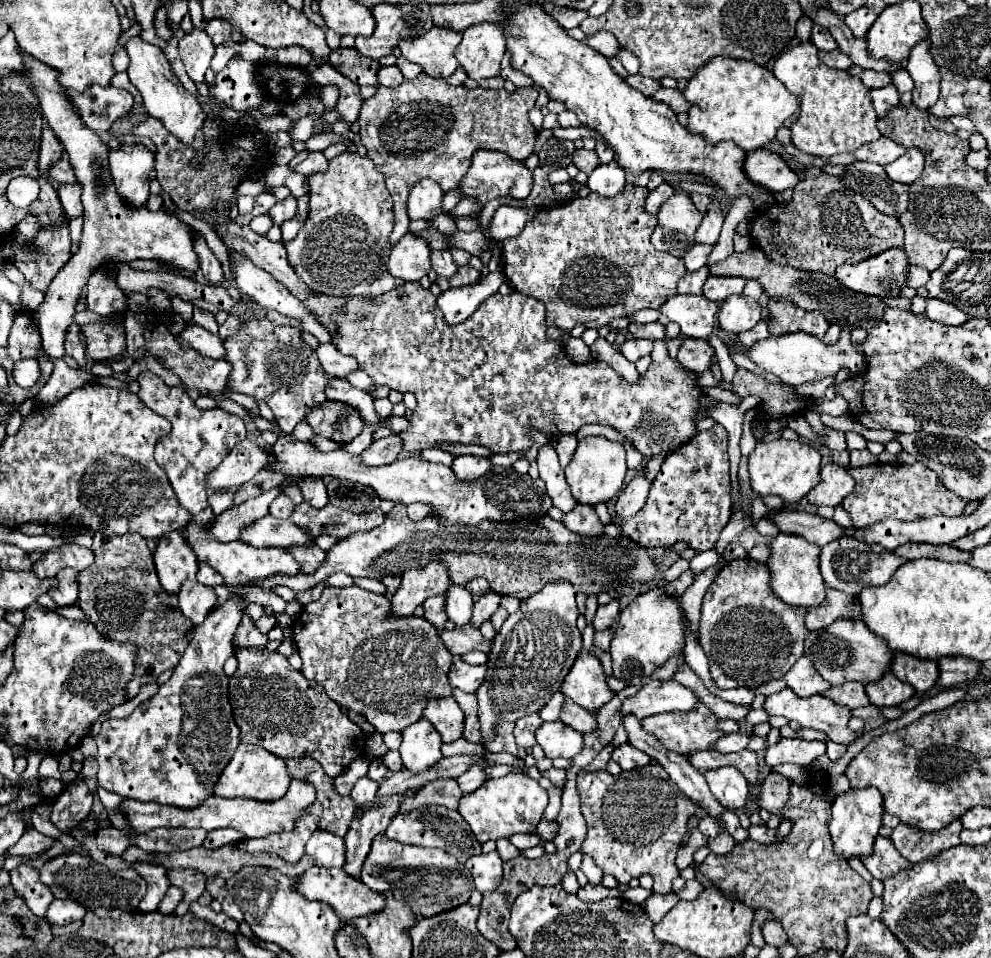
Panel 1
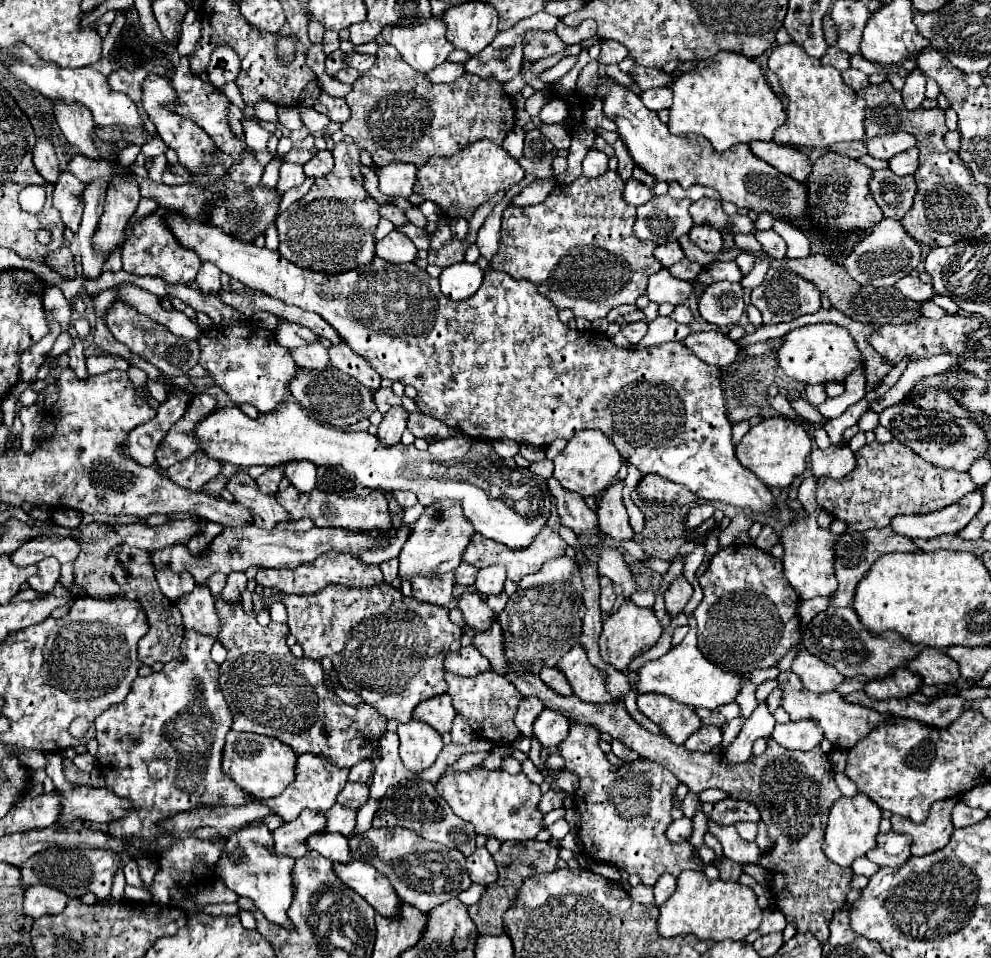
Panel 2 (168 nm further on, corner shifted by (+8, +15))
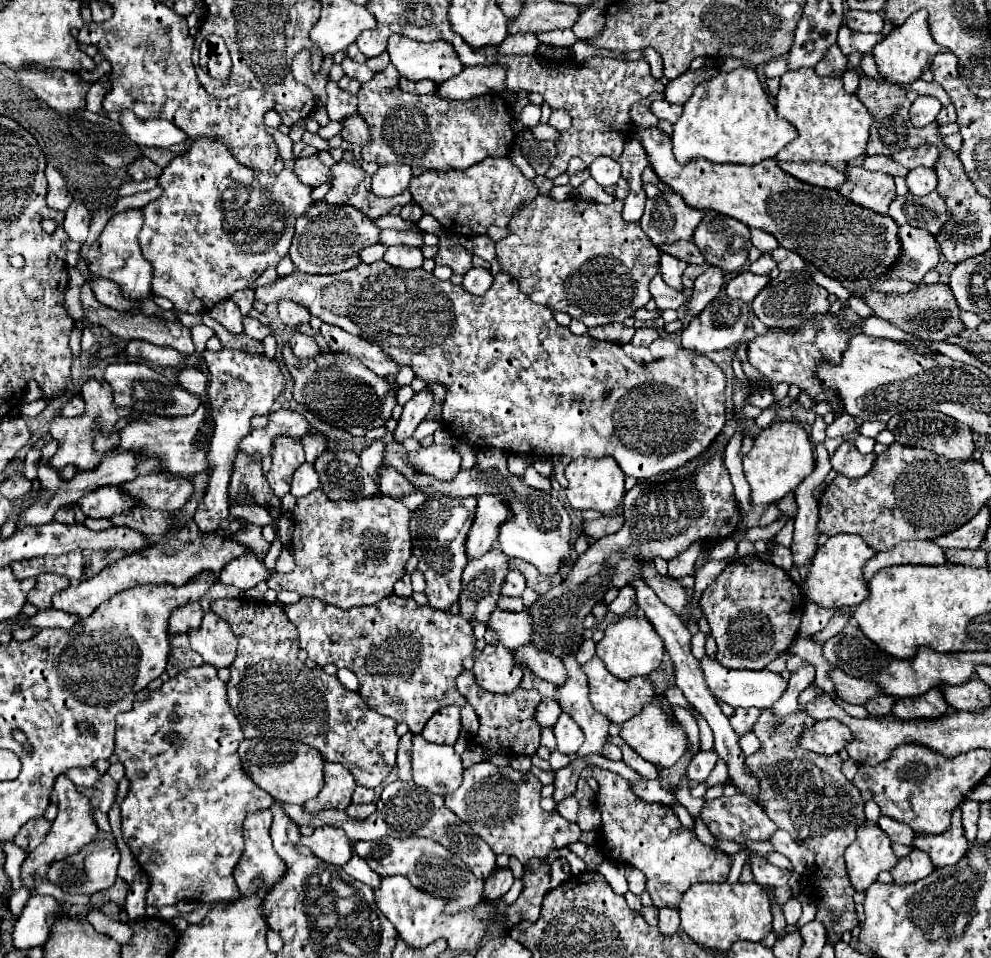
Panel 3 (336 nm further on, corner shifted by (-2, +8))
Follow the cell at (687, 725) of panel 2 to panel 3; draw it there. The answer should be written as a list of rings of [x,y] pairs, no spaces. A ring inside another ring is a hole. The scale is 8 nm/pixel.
[[[657,693],[647,705],[643,705],[643,711],[639,715],[635,715],[635,719],[629,719],[627,723],[623,723],[621,729],[621,737],[627,741],[629,747],[633,747],[645,761],[659,765],[663,769],[671,767],[673,763],[677,763],[685,751],[687,751],[687,733],[683,731],[681,723],[677,719],[669,721],[669,713],[663,709],[661,701],[665,699],[665,695]]]

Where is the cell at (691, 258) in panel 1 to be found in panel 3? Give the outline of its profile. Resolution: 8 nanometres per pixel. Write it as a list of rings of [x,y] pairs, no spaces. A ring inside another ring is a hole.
[[[661,253],[661,275],[665,279],[665,283],[673,285],[673,287],[681,287],[681,275],[685,271],[687,263],[679,261],[677,257],[671,257],[669,253]]]

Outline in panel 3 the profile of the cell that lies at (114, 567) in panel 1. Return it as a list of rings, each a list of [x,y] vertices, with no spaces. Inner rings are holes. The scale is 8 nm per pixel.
[[[179,633],[179,635],[169,635],[169,645],[171,645],[171,657],[167,663],[167,673],[171,677],[175,677],[179,671],[189,669],[189,667],[199,667],[203,663],[203,659],[191,649],[191,645],[187,643],[187,633]]]

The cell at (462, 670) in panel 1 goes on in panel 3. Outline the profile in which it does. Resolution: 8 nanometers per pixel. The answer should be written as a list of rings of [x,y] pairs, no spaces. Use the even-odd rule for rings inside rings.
[[[487,645],[473,665],[475,683],[485,691],[511,693],[521,679],[519,667],[515,667],[513,655],[503,645]]]

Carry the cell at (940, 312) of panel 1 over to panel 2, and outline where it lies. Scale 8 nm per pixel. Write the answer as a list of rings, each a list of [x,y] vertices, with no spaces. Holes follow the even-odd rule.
[[[905,276],[897,280],[897,290],[911,300],[929,300],[933,296],[933,288],[929,284],[923,284],[915,276]]]

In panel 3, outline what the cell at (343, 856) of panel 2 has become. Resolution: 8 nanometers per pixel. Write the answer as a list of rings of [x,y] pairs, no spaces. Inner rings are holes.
[[[353,853],[353,857],[343,865],[343,871],[347,875],[351,875],[353,879],[359,879],[359,881],[367,883],[369,887],[379,885],[379,875],[375,875],[375,871],[371,871],[371,867],[357,853]]]

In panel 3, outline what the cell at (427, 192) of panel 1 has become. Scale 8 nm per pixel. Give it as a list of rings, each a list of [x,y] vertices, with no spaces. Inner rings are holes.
[[[389,163],[373,175],[371,191],[375,191],[377,197],[395,197],[409,189],[411,179],[413,179],[411,167],[407,167],[405,163]]]

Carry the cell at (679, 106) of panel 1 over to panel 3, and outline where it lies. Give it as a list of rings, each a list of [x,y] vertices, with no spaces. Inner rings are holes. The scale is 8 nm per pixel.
[[[663,99],[663,101],[655,101],[655,103],[651,105],[651,111],[653,111],[659,119],[667,119],[667,121],[675,123],[675,121],[681,117],[683,105],[673,105],[673,103],[667,103],[667,101]]]

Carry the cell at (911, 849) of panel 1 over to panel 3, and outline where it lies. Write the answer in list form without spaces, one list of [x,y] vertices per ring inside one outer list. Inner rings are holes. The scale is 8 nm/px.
[[[955,807],[953,817],[951,817],[951,827],[945,833],[941,835],[917,833],[913,837],[913,847],[925,851],[931,857],[935,867],[957,863],[969,849],[969,843],[961,827],[961,809]]]

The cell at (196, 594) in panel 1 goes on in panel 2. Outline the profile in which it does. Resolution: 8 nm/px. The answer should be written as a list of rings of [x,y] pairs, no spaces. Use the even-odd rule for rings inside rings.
[[[197,584],[189,596],[183,596],[177,602],[177,608],[183,616],[185,630],[195,630],[205,636],[217,638],[221,626],[219,626],[219,618],[217,618],[217,610],[215,610],[215,600],[207,586]]]

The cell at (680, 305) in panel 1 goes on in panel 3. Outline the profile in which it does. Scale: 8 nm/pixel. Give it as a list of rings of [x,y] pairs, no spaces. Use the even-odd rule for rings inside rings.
[[[655,275],[655,279],[649,283],[649,291],[653,295],[653,301],[657,303],[657,309],[679,309],[687,303],[687,295],[683,289],[675,289],[663,281],[661,275]]]

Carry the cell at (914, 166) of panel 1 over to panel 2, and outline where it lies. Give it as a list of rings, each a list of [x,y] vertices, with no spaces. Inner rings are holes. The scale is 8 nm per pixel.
[[[911,148],[907,152],[901,152],[897,156],[893,156],[889,160],[889,168],[897,174],[897,176],[907,176],[907,174],[915,174],[917,166],[919,166],[919,150],[917,148]]]

